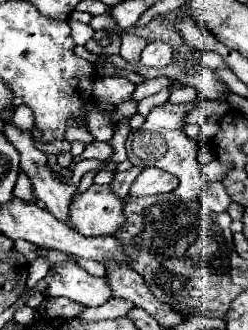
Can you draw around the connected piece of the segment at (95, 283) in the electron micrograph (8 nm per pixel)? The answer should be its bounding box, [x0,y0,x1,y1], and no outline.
[39,249,113,307]

